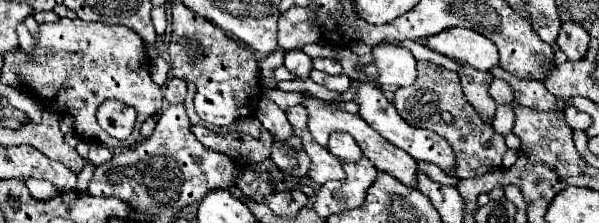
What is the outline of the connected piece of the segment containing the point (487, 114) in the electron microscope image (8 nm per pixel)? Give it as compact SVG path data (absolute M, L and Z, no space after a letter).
M464 66L462 72L460 72L460 80L462 80L462 86L464 86L466 100L478 110L478 114L482 116L484 122L492 122L494 110L496 110L496 104L488 94L492 78L494 76L490 72L486 72L486 74L478 72L478 70L474 72L468 66Z

